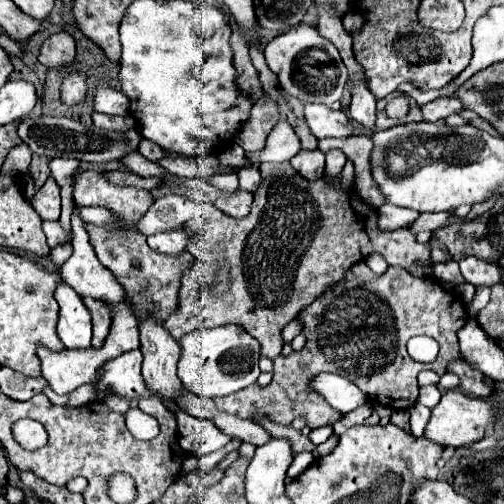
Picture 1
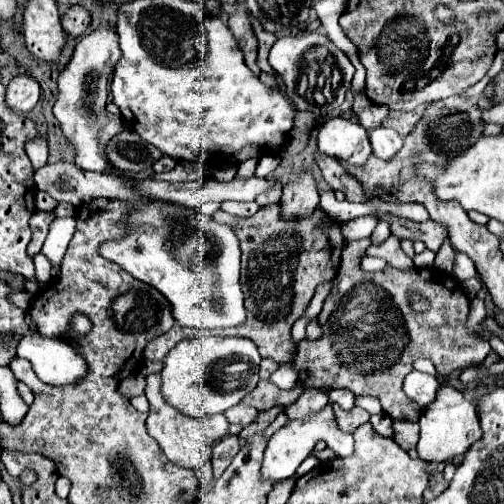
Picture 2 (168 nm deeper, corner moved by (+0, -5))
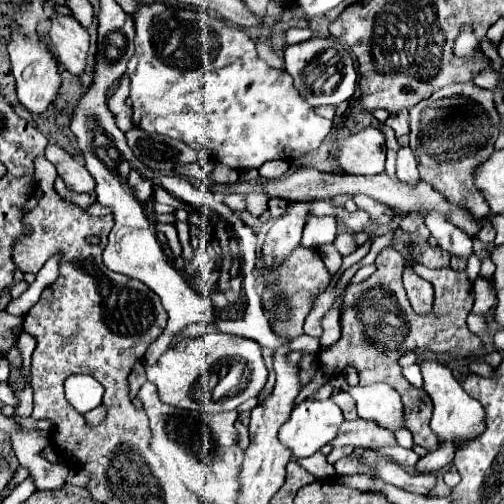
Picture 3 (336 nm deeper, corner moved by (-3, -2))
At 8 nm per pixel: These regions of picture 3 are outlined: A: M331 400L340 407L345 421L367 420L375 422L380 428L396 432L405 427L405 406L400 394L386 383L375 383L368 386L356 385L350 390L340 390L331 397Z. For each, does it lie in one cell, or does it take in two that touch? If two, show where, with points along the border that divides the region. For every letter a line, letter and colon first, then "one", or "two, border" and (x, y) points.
A: two, border (348, 391), (349, 396), (355, 403), (356, 415), (359, 418)

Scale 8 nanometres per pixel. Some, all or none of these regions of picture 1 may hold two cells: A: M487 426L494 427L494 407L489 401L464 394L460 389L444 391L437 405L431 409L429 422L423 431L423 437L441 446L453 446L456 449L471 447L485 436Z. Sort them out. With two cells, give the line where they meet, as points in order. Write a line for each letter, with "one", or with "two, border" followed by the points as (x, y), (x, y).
A: one

